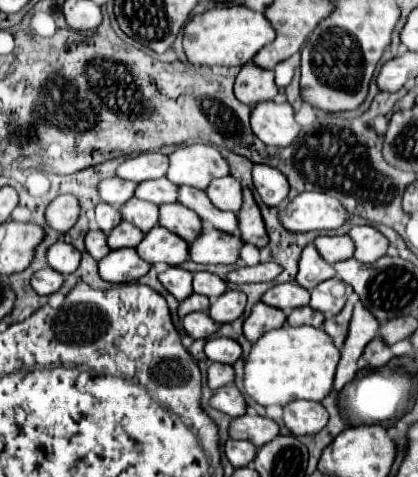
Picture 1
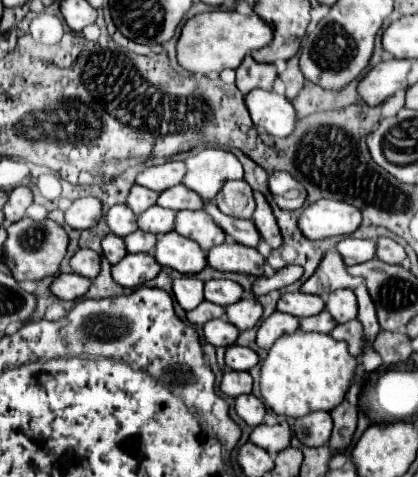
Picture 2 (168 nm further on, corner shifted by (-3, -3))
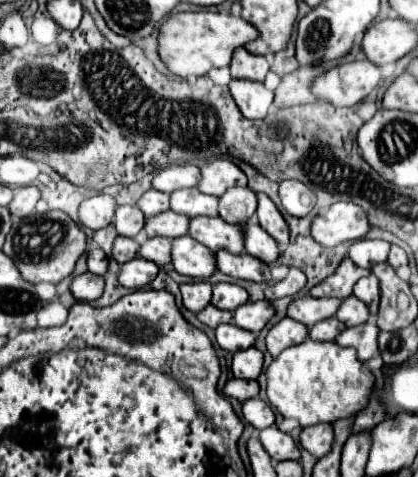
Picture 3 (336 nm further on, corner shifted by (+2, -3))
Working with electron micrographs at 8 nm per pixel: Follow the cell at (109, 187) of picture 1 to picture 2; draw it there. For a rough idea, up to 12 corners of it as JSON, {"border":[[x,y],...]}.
{"border":[[134,184],[126,204],[136,214],[154,206],[158,192]]}

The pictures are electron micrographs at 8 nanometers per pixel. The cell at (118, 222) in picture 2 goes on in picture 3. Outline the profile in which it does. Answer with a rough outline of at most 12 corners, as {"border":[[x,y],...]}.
{"border":[[117,206],[113,226],[135,238],[145,216],[133,206]]}

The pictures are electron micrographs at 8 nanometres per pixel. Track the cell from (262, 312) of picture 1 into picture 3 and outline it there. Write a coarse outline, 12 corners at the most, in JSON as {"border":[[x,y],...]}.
{"border":[[283,318],[267,332],[269,354],[277,356],[307,338],[307,326]]}

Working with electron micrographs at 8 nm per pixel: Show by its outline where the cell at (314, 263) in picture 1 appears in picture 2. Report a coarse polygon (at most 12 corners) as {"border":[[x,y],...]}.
{"border":[[332,248],[322,258],[302,292],[320,294],[356,288],[360,278],[348,274]]}

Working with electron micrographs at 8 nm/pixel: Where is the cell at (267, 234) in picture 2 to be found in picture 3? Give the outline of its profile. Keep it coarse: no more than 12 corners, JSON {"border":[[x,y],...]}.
{"border":[[257,194],[257,218],[283,252],[289,244],[289,228],[277,206]]}

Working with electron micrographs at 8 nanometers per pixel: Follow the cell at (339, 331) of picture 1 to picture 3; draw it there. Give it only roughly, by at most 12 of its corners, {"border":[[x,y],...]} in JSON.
{"border":[[375,320],[345,328],[335,342],[361,362],[379,354]]}

